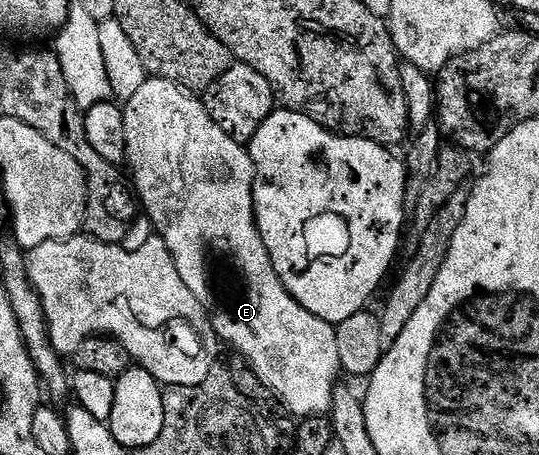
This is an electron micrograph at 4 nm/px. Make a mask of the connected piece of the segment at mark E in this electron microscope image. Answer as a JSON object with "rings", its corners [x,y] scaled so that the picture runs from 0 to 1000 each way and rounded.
{"rings":[[[271,174],[269,185],[258,189],[250,215],[243,215],[230,231],[228,244],[232,248],[232,292],[236,295],[232,347],[236,369],[247,376],[247,396],[254,402],[250,422],[258,433],[260,455],[284,492],[289,516],[297,519],[301,532],[310,541],[310,549],[317,549],[317,567],[332,593],[332,611],[340,611],[347,637],[354,637],[354,646],[362,646],[362,655],[369,655],[369,664],[380,675],[380,686],[395,712],[404,749],[417,754],[419,747],[434,765],[430,769],[434,776],[453,782],[455,793],[469,807],[473,822],[484,833],[484,842],[495,846],[529,886],[529,899],[545,916],[605,912],[618,892],[618,859],[629,848],[625,826],[635,824],[625,725],[620,714],[599,708],[599,699],[584,699],[584,690],[577,690],[562,673],[555,673],[555,664],[547,664],[547,655],[525,629],[518,602],[510,602],[503,558],[495,558],[495,541],[488,541],[488,523],[477,503],[477,470],[469,462],[473,380],[456,319],[436,312],[436,303],[429,303],[429,295],[414,295],[414,286],[406,286],[406,277],[399,277],[391,251],[384,251],[378,226],[360,204],[334,193],[330,185],[321,185],[315,176]]]}

